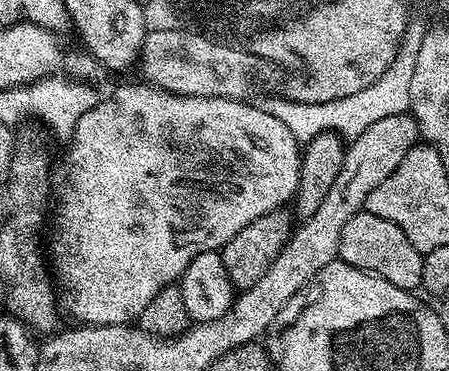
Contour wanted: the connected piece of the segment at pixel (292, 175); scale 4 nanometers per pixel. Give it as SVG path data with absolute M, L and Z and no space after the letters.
M138 83L139 85L119 85L111 94L104 96L95 107L90 108L84 116L78 120L76 129L72 132L71 137L66 142L67 150L63 153L63 162L53 169L53 213L55 209L55 230L52 231L51 237L49 233L49 265L53 270L53 281L57 286L57 300L61 306L62 312L67 313L71 317L76 317L76 322L84 325L130 325L138 322L141 311L145 311L145 307L149 307L149 303L153 299L155 293L161 292L166 285L175 285L179 278L183 276L185 270L189 267L189 263L201 251L222 250L225 243L229 243L229 239L233 239L237 235L237 231L241 231L241 227L249 227L249 223L253 223L253 219L261 219L261 215L267 215L269 211L284 208L294 198L297 191L297 183L299 182L299 158L301 156L301 141L297 136L296 130L290 129L285 123L281 123L281 119L277 119L277 115L269 115L266 107L259 109L255 105L247 105L246 100L234 101L233 99L225 99L224 97L194 97L193 95L177 95L170 93L164 89L156 89L154 85L146 83Z

